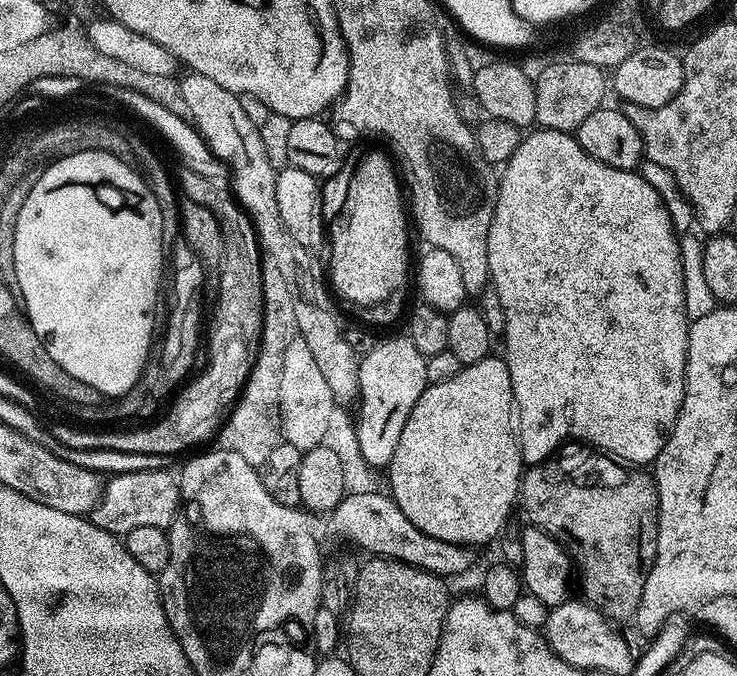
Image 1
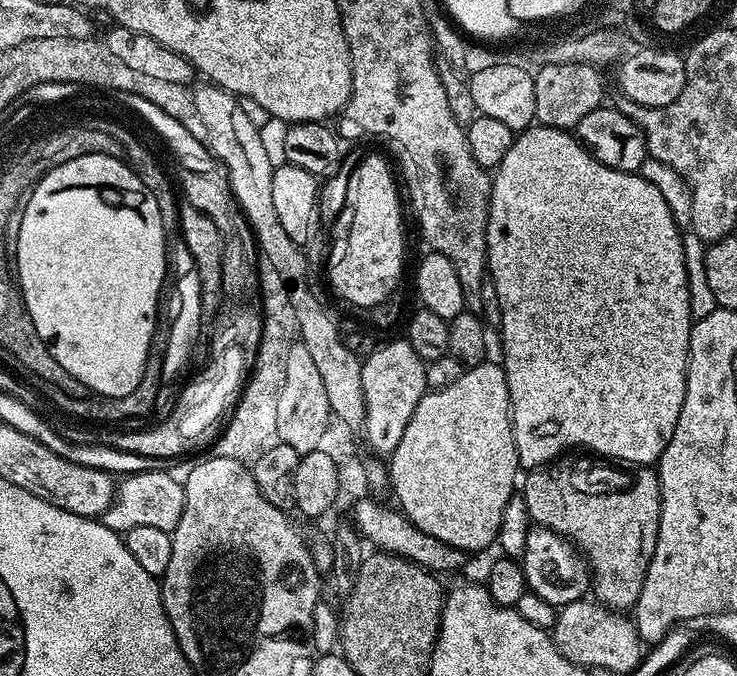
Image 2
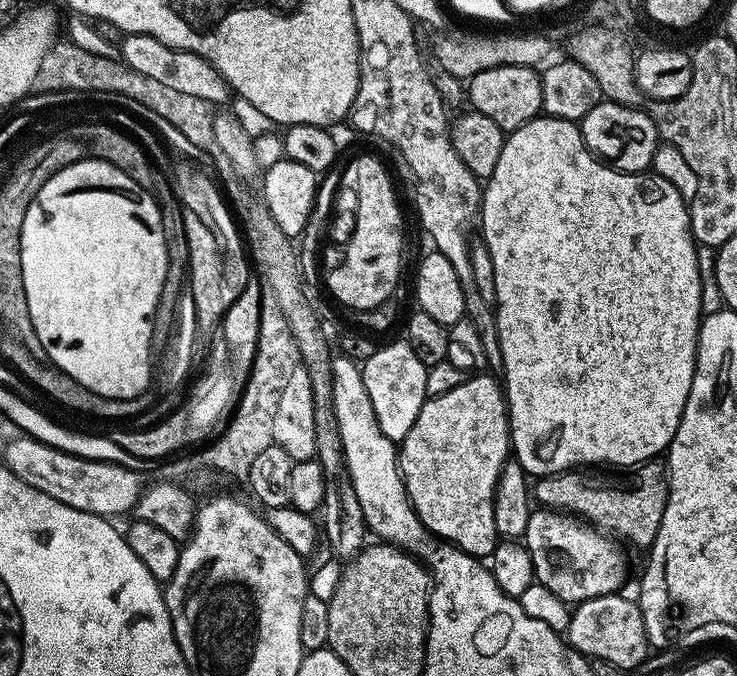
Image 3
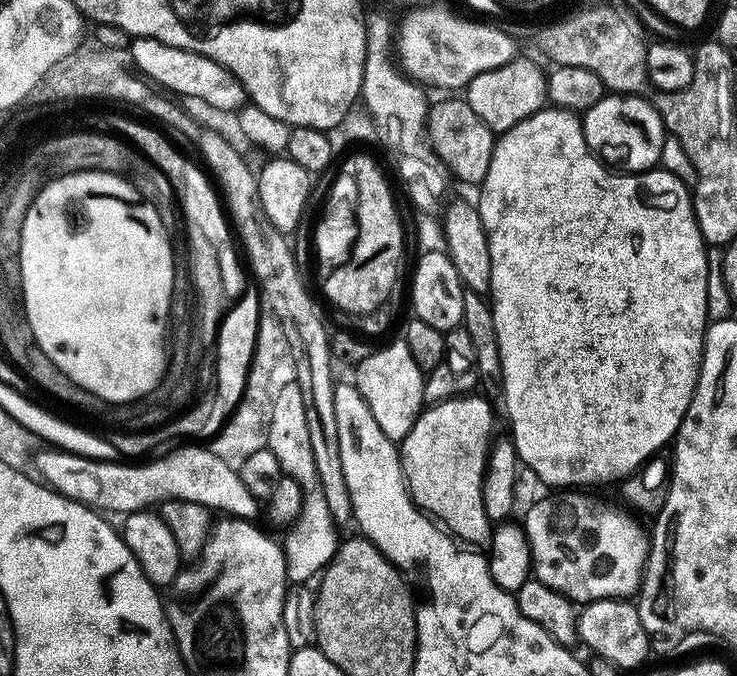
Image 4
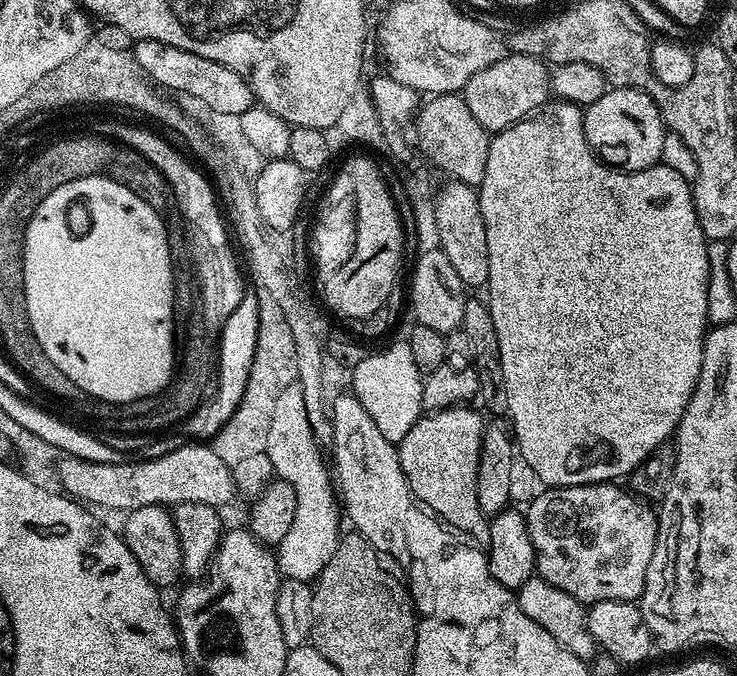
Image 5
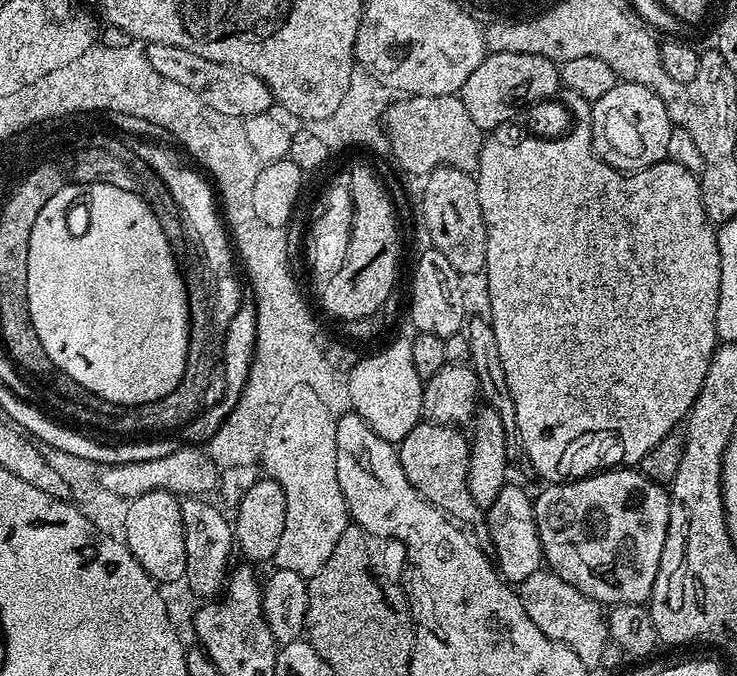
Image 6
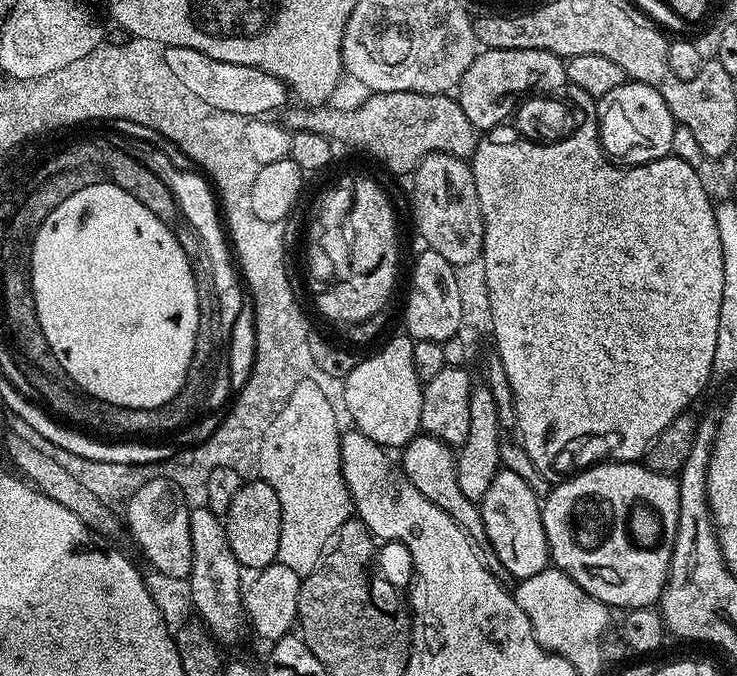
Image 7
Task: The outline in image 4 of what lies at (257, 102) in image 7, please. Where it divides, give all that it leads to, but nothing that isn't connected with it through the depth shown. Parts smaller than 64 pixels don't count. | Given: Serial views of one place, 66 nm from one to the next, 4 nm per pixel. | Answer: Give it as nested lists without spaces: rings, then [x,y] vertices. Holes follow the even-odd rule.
[[[138,36],[131,41],[130,55],[137,73],[147,77],[151,83],[167,88],[169,92],[177,92],[190,98],[202,98],[202,102],[210,102],[210,106],[222,110],[225,114],[235,113],[246,103],[244,87],[230,74],[230,70],[200,52],[182,50],[178,46],[166,46],[166,42]]]

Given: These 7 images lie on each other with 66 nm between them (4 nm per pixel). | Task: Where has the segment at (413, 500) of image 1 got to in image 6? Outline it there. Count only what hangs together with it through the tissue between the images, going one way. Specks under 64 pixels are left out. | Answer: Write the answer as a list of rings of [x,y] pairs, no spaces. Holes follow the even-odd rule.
[[[418,423],[398,445],[400,461],[402,470],[406,470],[406,478],[410,478],[410,486],[414,486],[416,493],[423,500],[429,500],[445,516],[467,526],[476,543],[484,546],[489,543],[488,521],[482,509],[474,506],[474,498],[470,498],[470,490],[466,486],[470,440],[465,433],[463,436],[460,432],[463,431],[456,426]]]

